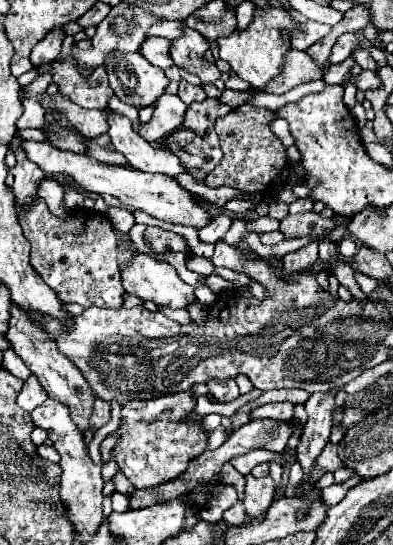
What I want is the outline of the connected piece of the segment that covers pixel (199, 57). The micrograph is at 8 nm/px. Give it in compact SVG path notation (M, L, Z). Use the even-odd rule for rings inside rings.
M185 28L185 34L173 40L171 56L173 62L187 72L195 74L201 84L215 84L221 78L221 70L205 60L205 52L209 50L209 42L193 28Z

